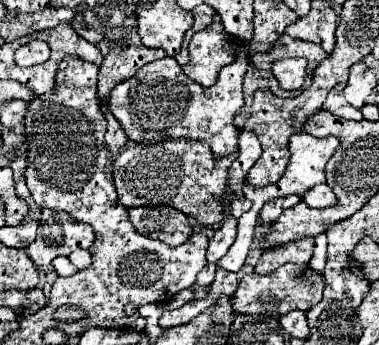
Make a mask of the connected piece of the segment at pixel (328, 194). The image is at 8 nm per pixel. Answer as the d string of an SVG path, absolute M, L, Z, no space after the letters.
M317 184L313 186L313 190L309 190L305 196L303 196L303 202L309 206L309 208L329 208L337 202L333 190L329 190L329 186L325 184Z

